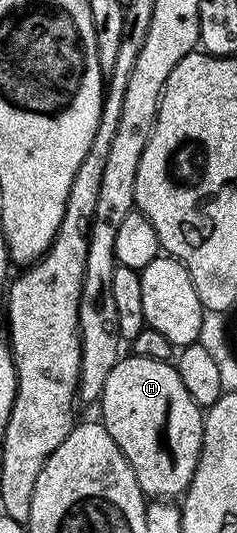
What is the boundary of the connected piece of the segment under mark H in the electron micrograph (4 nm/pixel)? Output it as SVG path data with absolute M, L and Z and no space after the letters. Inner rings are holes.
M134 356L120 357L113 372L109 372L109 380L105 380L97 409L103 413L101 421L109 436L113 436L113 444L117 444L125 460L129 460L137 476L137 484L148 499L171 500L186 491L187 485L193 480L193 472L197 468L197 460L203 447L204 411L195 403L193 396L189 396L181 376L171 362Z

